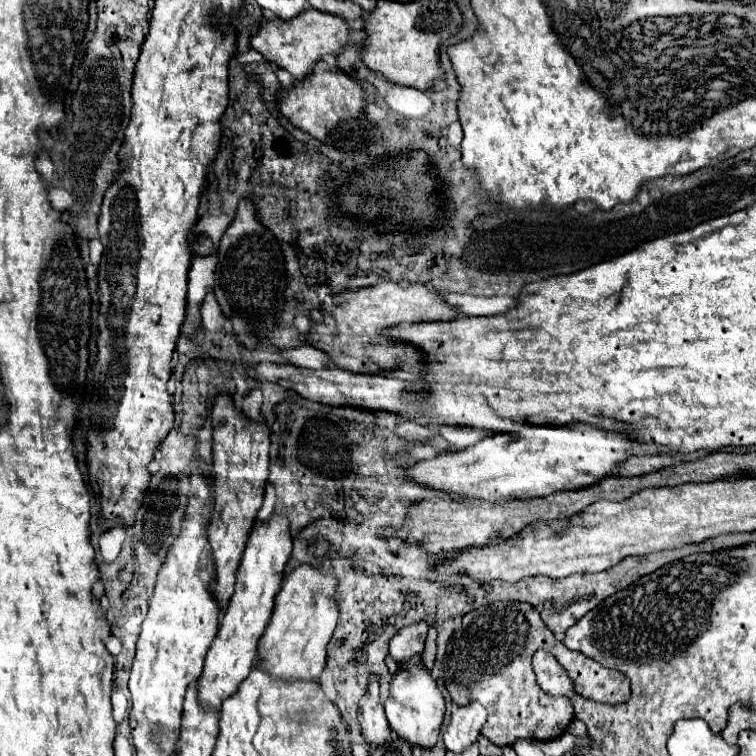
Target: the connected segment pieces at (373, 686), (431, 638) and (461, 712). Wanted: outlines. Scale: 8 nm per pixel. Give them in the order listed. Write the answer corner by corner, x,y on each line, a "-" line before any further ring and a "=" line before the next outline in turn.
374,673
368,675
368,691
358,703
358,721
362,733
366,735
366,743
390,743
390,727
384,715
384,707
380,707
380,687
=
430,625
430,631
428,631
428,637
426,637
426,645
424,645
424,653
422,653
422,663
426,669
432,669
434,667
434,659
436,659
436,629
434,625
=
478,703
466,705
466,707
454,707
450,725
444,731
444,743
448,751
460,753
468,747
468,743
474,743
480,735
480,729
486,721
486,711

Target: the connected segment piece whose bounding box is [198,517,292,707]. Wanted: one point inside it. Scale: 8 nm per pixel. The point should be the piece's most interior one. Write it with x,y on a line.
233,652

